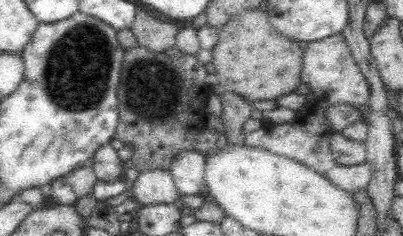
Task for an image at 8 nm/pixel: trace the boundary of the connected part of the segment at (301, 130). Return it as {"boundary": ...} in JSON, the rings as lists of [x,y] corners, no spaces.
{"boundary":[[[343,33],[320,39],[319,42],[308,42],[303,49],[300,75],[301,83],[310,88],[310,93],[305,95],[304,106],[296,110],[296,118],[291,122],[284,123],[284,125],[266,123],[261,129],[245,135],[245,145],[250,148],[264,148],[274,154],[304,164],[350,194],[352,198],[359,190],[366,191],[372,179],[373,165],[369,162],[358,165],[340,165],[334,161],[332,150],[330,150],[330,139],[334,131],[326,116],[326,111],[330,107],[340,104],[349,104],[358,110],[366,109],[366,105],[370,106],[372,87],[362,73]]]}

